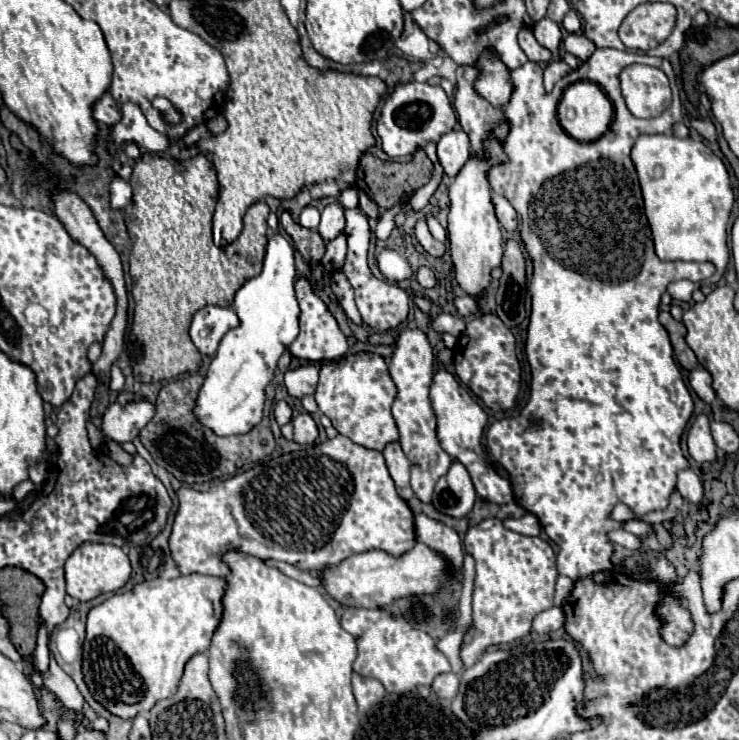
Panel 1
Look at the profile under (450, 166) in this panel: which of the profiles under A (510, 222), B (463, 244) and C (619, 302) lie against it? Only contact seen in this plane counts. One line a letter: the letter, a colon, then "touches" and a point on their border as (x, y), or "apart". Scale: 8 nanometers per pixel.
A: apart
B: touches (462, 166)
C: touches (468, 138)

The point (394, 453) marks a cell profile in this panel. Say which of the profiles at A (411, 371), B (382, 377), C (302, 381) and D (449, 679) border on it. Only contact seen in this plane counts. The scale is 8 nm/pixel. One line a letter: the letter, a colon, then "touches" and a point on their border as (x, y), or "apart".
A: touches (410, 468)
B: touches (388, 444)
C: apart
D: apart

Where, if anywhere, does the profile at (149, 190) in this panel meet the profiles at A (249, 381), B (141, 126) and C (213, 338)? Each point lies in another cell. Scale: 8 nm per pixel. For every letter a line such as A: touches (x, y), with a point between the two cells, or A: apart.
A: touches (253, 276)
B: touches (153, 153)
C: touches (190, 324)

